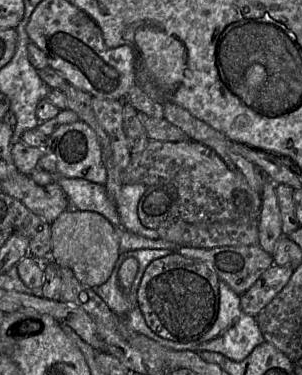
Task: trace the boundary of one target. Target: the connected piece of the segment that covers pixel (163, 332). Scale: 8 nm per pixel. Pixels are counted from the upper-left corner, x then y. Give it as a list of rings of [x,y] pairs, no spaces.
[[[175,251],[148,265],[137,291],[137,307],[153,333],[184,345],[203,336],[214,323],[219,305],[218,287],[219,278],[207,264]]]

